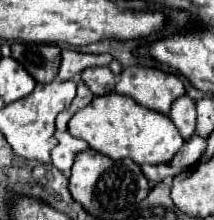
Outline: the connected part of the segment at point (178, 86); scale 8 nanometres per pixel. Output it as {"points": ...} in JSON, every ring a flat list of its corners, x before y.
{"points":[[130,66,118,76,116,92,134,98,144,108,168,114,170,104,184,94,184,84,170,72,146,66]]}

